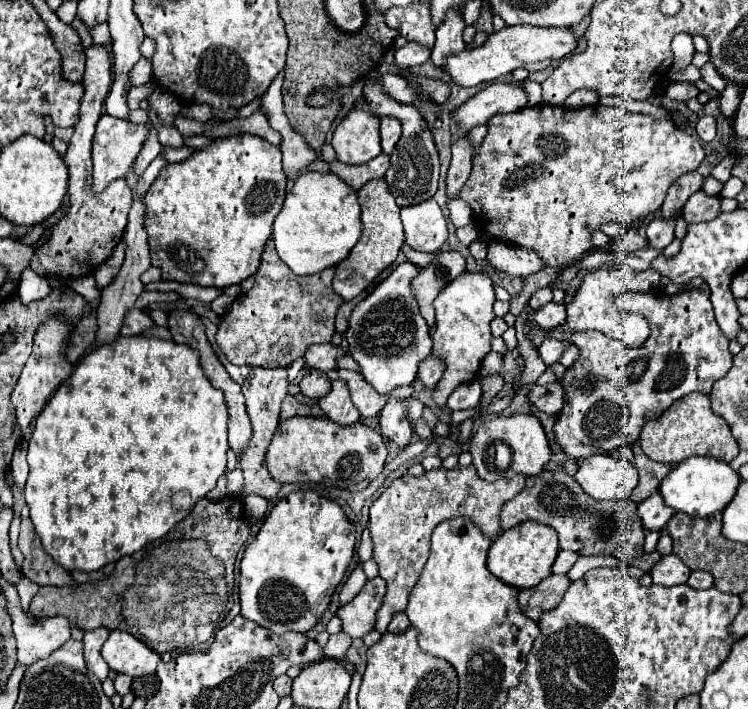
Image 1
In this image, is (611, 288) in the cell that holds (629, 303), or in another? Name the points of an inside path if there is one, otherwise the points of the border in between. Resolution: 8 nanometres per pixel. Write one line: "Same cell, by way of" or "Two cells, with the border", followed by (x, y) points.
Two cells, with the border (648, 324), (641, 315), (626, 315), (618, 311), (614, 301), (617, 299), (617, 296), (626, 291), (641, 291), (642, 293), (654, 291)

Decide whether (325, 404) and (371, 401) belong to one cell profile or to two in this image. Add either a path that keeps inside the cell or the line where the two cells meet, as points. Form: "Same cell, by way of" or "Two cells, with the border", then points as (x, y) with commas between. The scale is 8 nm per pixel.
Two cells, with the border (339, 379), (346, 382), (351, 400), (362, 417)

